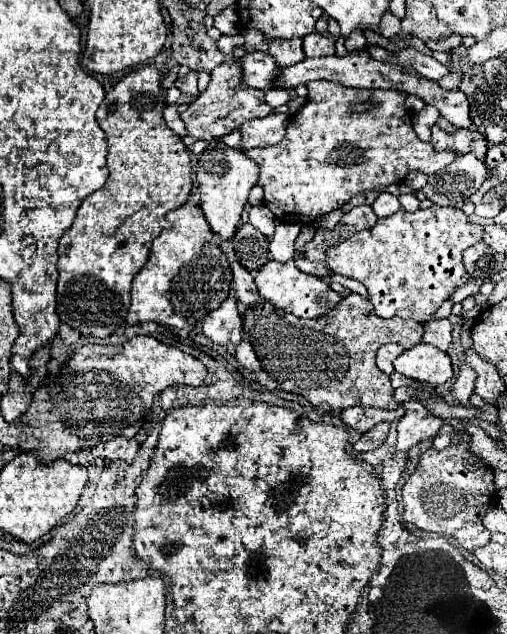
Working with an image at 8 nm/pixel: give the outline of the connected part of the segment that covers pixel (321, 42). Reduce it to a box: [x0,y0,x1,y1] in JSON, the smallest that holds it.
[303,32,335,58]

